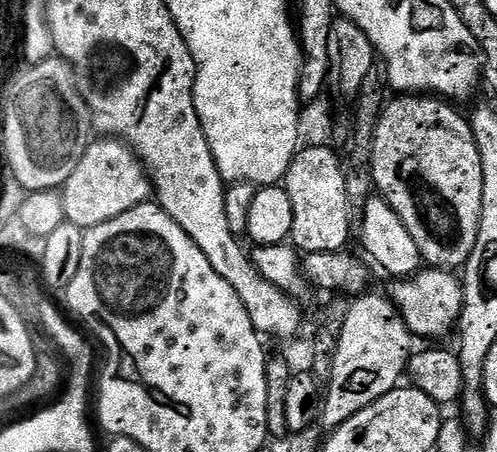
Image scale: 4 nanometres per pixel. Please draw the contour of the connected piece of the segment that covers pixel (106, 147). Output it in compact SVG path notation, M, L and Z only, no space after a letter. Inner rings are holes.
M119 140L93 141L82 156L74 176L62 188L64 216L69 222L86 231L92 226L106 224L114 216L122 216L130 208L140 206L150 198L148 171L140 163L136 153Z

